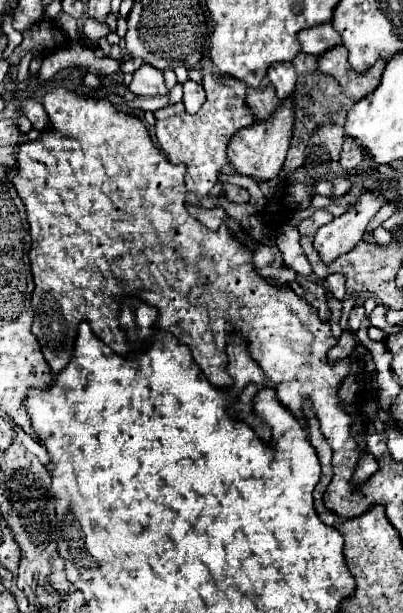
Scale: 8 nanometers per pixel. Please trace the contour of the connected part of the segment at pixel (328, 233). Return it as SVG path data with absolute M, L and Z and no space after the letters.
M364 192L360 202L340 218L322 226L314 238L314 250L320 254L324 264L332 264L338 256L348 254L362 240L368 222L382 208L384 198L372 192Z

